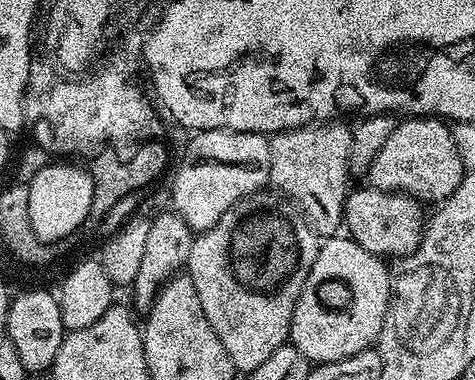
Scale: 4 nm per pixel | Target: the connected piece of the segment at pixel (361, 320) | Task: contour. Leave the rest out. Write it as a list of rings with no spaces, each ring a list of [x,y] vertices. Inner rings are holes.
[[[348,235],[324,238],[315,255],[315,263],[311,263],[311,271],[303,283],[303,291],[295,303],[288,344],[296,347],[310,363],[347,359],[351,355],[359,355],[359,351],[374,348],[389,310],[390,292],[390,266],[376,253],[359,247],[359,243]]]

